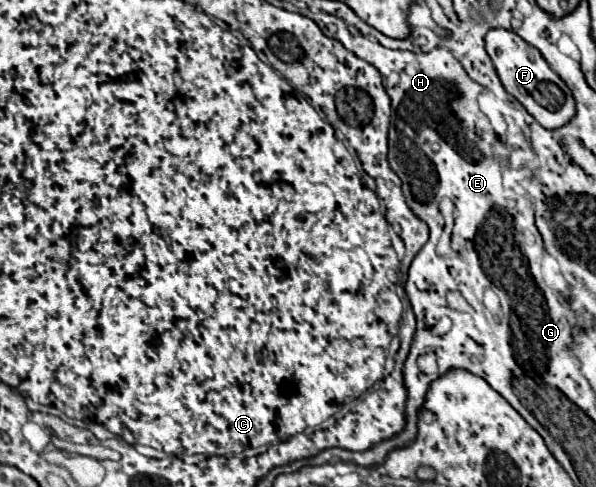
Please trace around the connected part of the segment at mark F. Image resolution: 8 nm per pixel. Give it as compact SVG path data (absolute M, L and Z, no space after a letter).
M492 29L486 35L486 51L496 67L496 73L500 77L504 89L510 95L514 95L542 127L556 129L574 117L576 109L574 109L574 99L572 99L570 89L558 77L558 73L550 69L550 65L546 63L546 59L542 57L542 53L536 47L532 47L530 43L520 39L514 31Z

